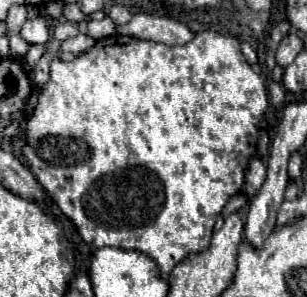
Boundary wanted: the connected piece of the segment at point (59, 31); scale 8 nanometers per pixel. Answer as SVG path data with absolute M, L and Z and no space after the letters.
M60 22L58 26L56 26L56 30L54 30L54 38L58 40L58 42L62 42L62 40L66 40L66 38L74 38L78 34L78 26L74 24L74 22Z

